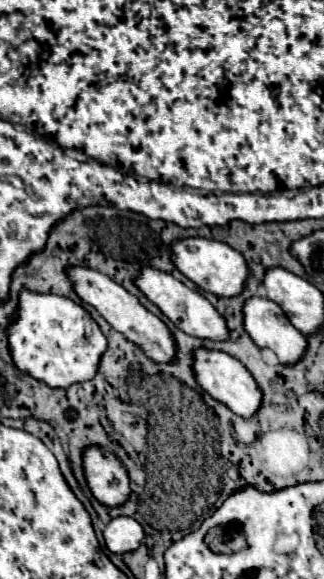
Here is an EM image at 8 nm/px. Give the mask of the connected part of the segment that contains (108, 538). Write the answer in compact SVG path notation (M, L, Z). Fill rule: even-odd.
M119 516L107 524L103 536L105 536L105 544L111 552L125 554L125 552L139 548L139 544L143 542L143 528L137 520Z

